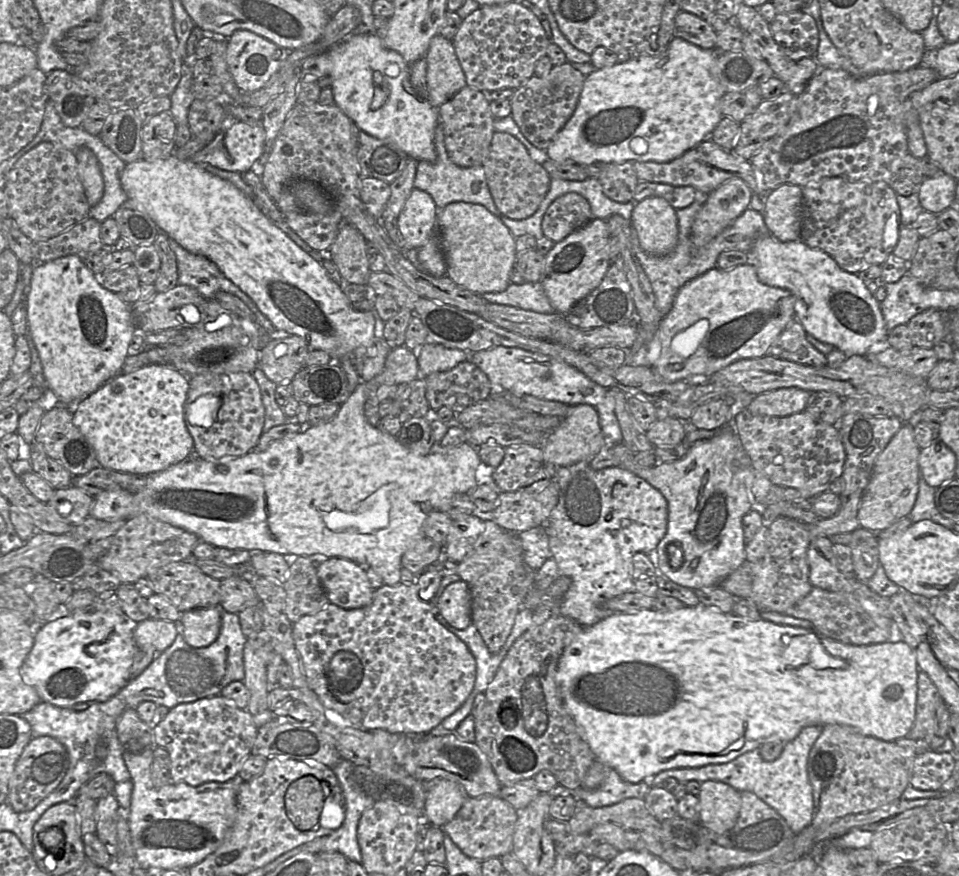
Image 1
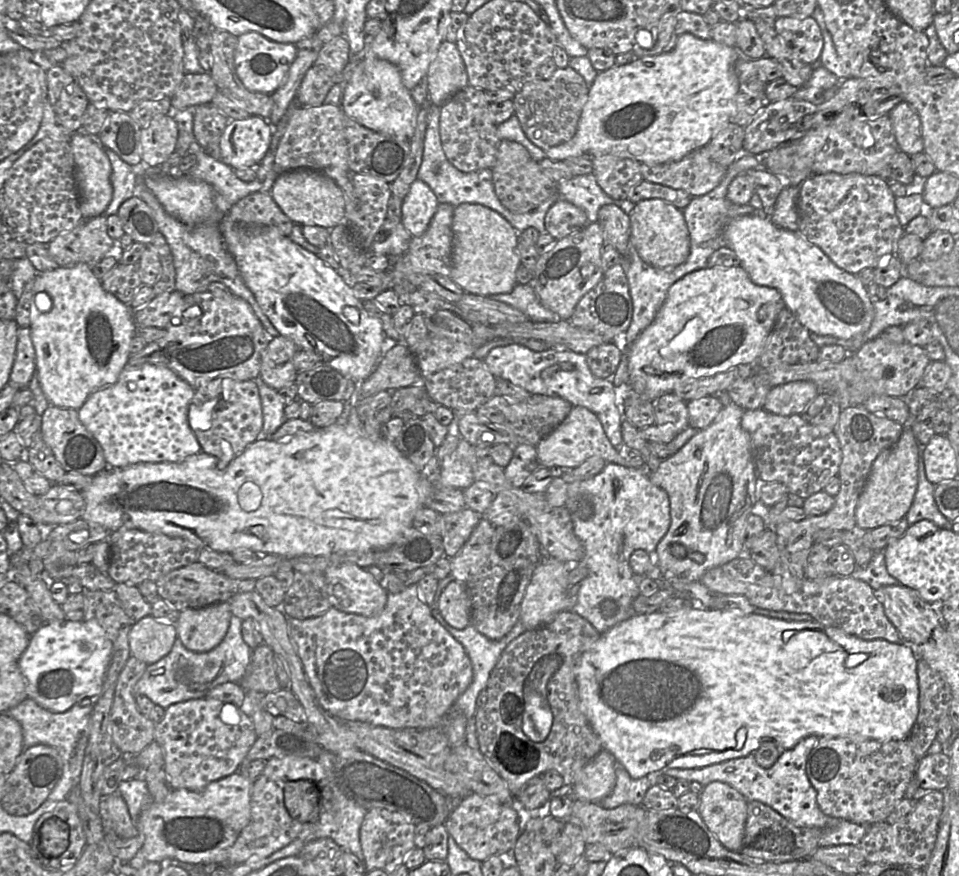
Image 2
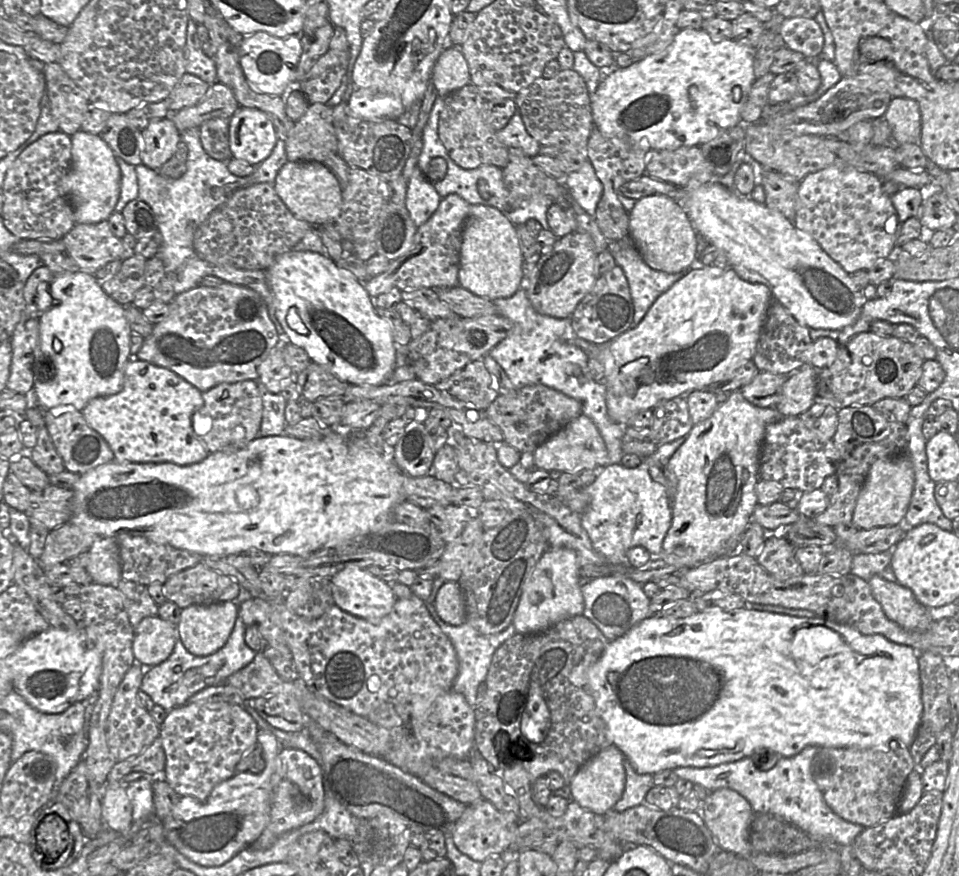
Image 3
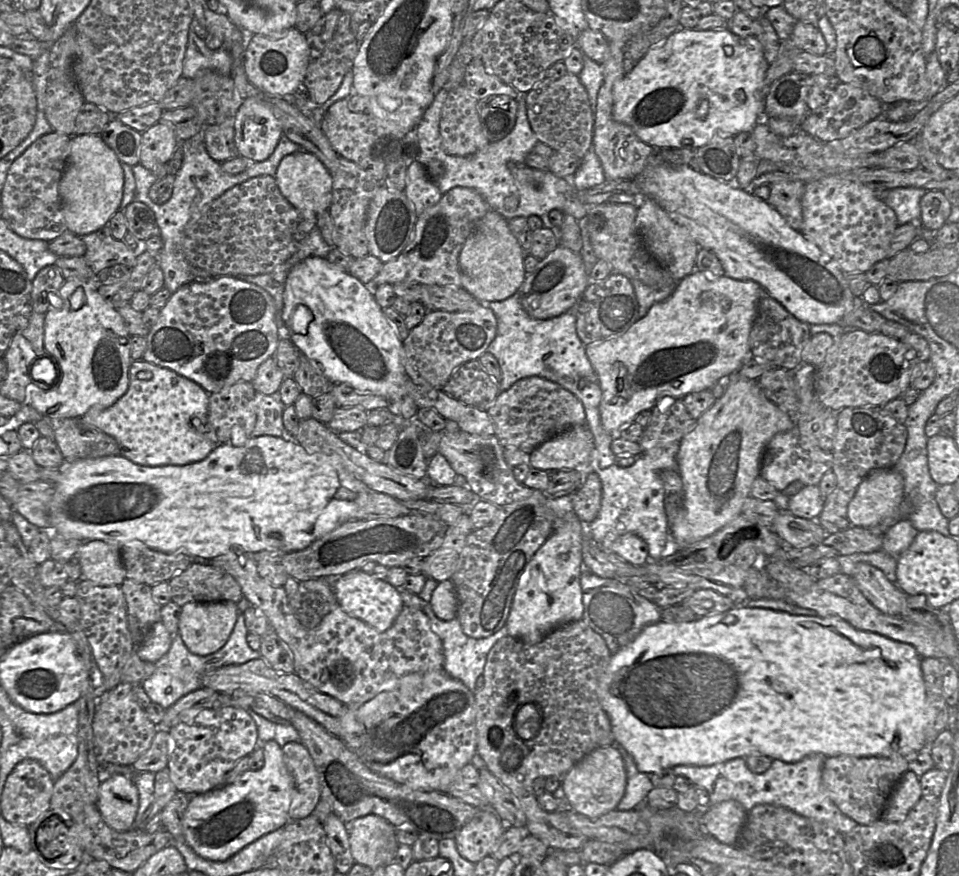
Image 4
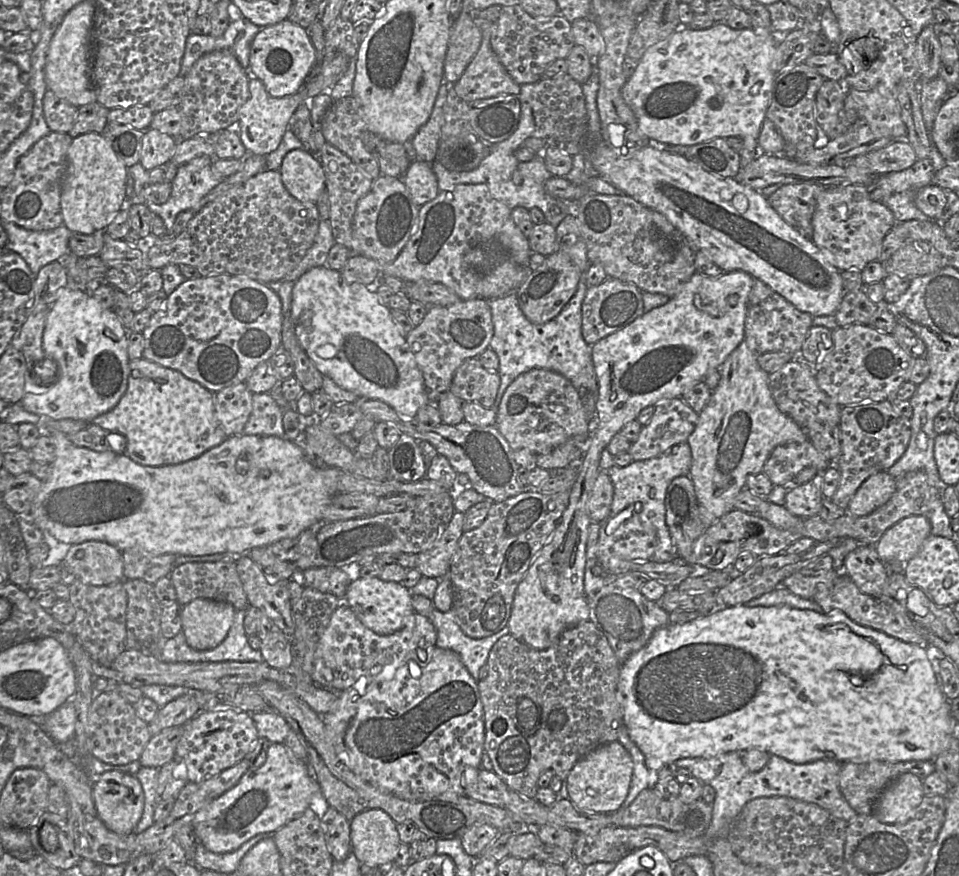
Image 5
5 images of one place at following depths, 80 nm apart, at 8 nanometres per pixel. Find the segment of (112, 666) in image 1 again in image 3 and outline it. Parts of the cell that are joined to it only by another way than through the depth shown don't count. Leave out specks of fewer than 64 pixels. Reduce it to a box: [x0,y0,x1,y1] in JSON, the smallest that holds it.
[10,626,102,714]

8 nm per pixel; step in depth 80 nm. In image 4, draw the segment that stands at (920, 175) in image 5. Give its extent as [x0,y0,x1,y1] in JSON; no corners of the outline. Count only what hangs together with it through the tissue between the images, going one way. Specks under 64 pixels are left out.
[884,188,925,225]

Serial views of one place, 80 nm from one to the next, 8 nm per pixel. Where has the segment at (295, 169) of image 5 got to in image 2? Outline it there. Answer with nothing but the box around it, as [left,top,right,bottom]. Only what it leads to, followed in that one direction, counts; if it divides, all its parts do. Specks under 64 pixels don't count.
[271,169,345,229]

